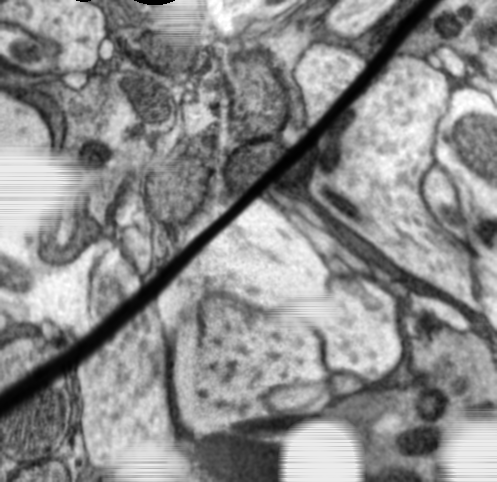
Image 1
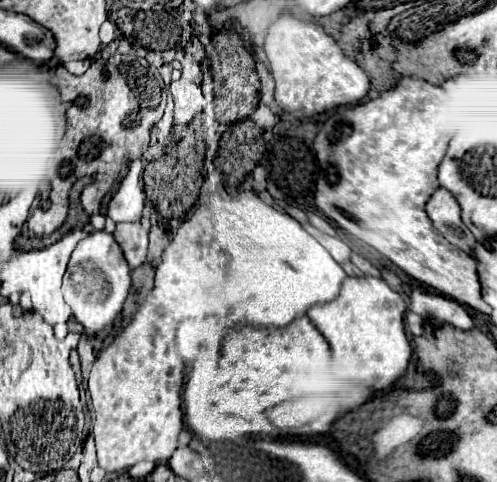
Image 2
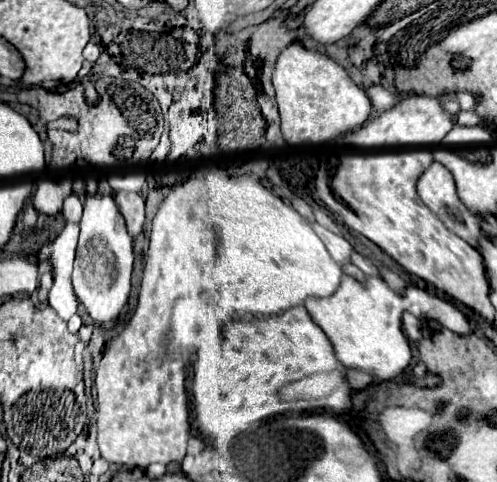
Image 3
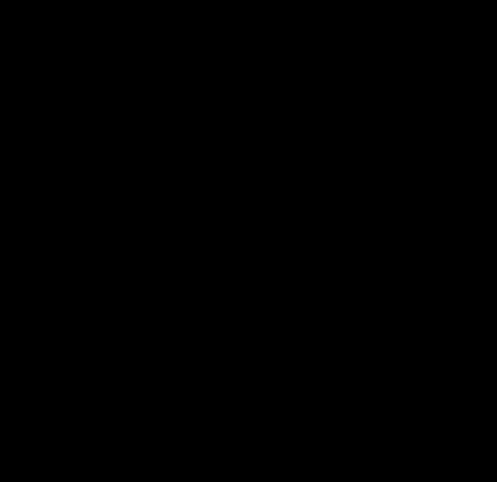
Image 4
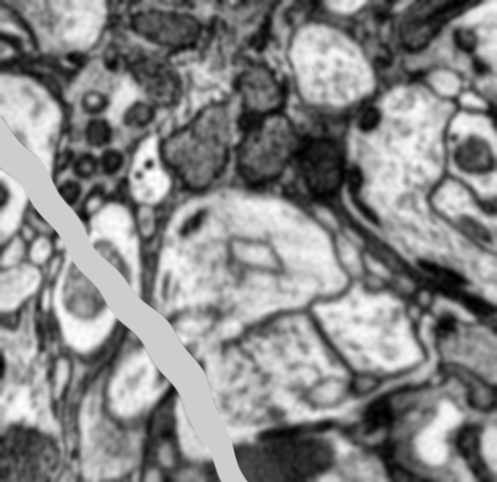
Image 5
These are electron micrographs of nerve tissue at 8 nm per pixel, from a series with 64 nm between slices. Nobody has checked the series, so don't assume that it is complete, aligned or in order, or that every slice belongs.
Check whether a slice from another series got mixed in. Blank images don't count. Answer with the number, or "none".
none

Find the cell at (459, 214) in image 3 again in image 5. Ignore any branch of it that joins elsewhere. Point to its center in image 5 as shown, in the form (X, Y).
(455, 202)

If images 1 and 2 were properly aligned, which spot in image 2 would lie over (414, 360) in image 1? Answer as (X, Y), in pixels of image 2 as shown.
(422, 360)

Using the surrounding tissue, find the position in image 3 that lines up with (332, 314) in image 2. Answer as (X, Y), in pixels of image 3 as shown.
(331, 310)

